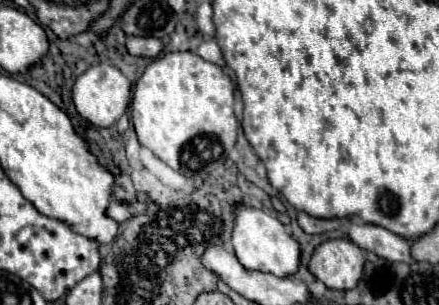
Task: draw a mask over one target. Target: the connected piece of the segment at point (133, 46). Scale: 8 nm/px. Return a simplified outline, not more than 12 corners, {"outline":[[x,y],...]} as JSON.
{"outline":[[127,36],[127,52],[155,58],[163,50],[159,38]]}

